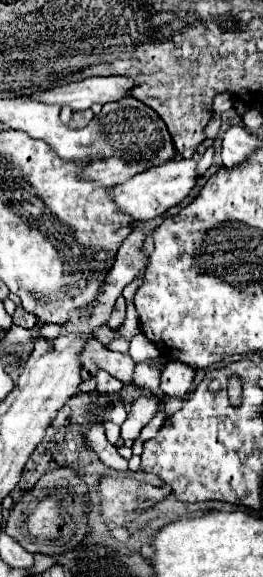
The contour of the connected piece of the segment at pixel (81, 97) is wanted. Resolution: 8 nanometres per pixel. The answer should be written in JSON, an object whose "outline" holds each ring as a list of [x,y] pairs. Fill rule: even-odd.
{"outline":[[[105,76],[105,78],[85,78],[79,82],[71,82],[59,88],[35,92],[29,98],[39,100],[43,104],[59,104],[69,106],[73,112],[87,110],[91,104],[113,102],[127,96],[129,88],[133,88],[133,80],[123,76]]]}

